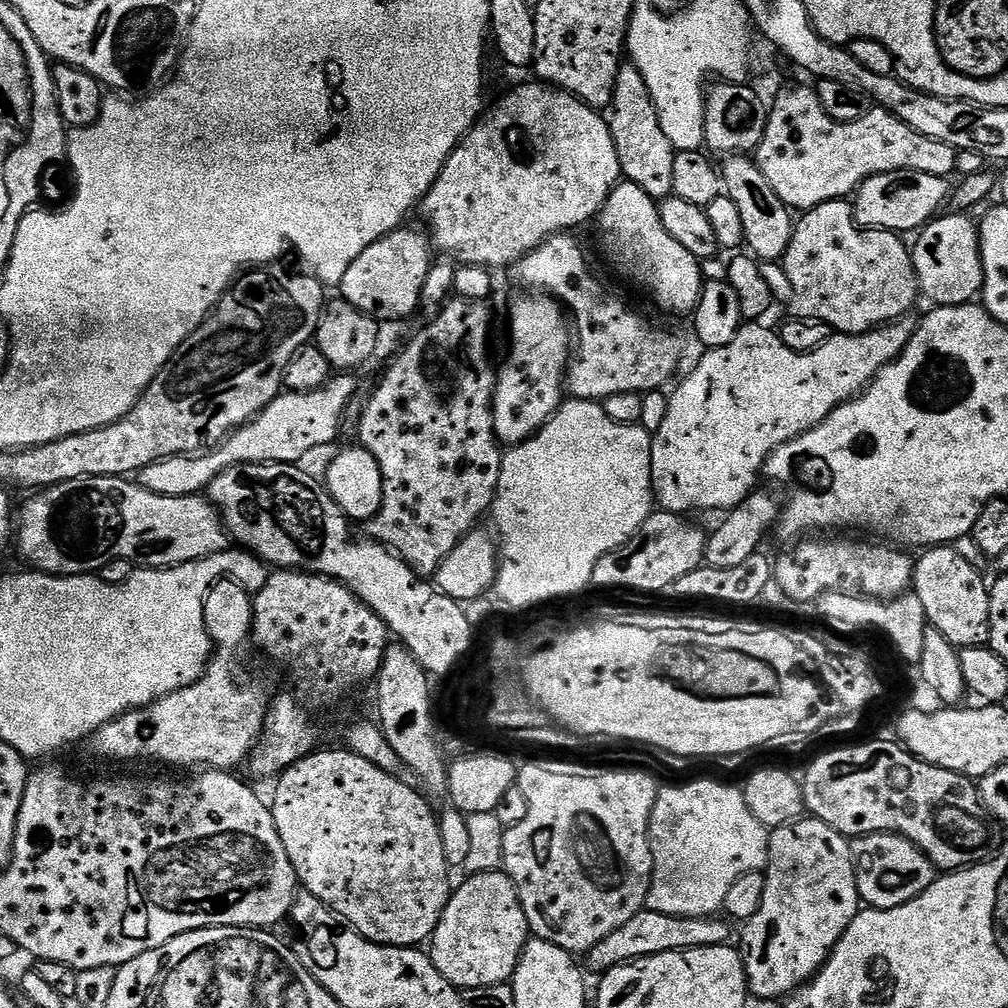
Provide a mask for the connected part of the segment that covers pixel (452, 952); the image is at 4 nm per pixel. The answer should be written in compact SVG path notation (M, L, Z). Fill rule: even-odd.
M503 870L468 876L465 881L461 888L459 885L453 891L438 926L432 931L431 958L436 964L436 969L455 988L463 990L477 988L478 986L507 984L515 974L520 955L523 954L524 946L530 939L528 919L520 905L514 882L509 878L508 873Z

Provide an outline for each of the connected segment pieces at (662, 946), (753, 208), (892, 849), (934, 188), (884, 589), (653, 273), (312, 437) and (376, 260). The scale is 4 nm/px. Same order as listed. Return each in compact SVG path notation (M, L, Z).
M645 910L634 914L630 922L618 926L610 938L602 938L598 946L594 946L586 953L586 960L596 974L609 972L619 964L628 964L631 960L641 960L647 956L657 956L667 952L685 952L706 946L728 944L731 941L733 925L727 919L720 920L715 916L667 916L661 912Z
M744 154L734 155L725 159L720 169L725 195L730 197L741 214L745 245L761 261L779 261L789 248L794 230L791 209L778 198L778 194L774 194L774 188L770 186L766 176L758 170L751 157Z
M876 832L851 841L852 861L856 867L856 885L861 901L870 908L893 908L910 902L932 885L938 872L926 854L895 832Z
M898 170L871 176L854 193L856 223L865 230L915 233L941 211L940 207L943 209L947 205L950 195L948 183L943 176L922 174L918 170Z
M804 538L793 552L788 552L774 564L774 578L785 592L787 599L804 604L815 602L829 590L851 590L873 600L895 600L912 588L914 571L913 557L908 557L899 547L887 548L884 544L863 544L860 540L820 540L824 538Z
M621 182L606 198L598 217L604 252L633 280L656 299L660 308L695 313L706 276L700 273L701 261L682 242L670 238L662 226L657 201L642 186Z
M336 374L324 387L313 392L285 391L275 400L271 400L260 415L248 421L244 427L237 428L223 444L218 444L203 454L171 456L165 460L150 462L140 469L138 482L154 494L178 498L179 496L194 496L203 493L210 486L210 482L214 482L214 478L218 478L218 474L236 468L240 464L296 464L307 452L312 452L315 448L330 443L339 434L340 423L344 420L344 411L347 410L348 403L356 396L356 378L352 374Z
M408 227L397 228L389 236L383 236L362 250L338 286L339 295L343 299L358 311L375 316L381 322L404 320L415 308L421 307L422 286L426 282L426 274L432 268L434 249L423 231L415 232Z

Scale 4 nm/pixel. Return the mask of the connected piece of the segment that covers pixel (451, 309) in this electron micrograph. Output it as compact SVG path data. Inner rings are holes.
M461 298L449 299L448 303L431 317L432 320L425 328L416 332L416 337L397 354L392 360L392 365L384 372L384 377L376 384L368 405L364 408L364 414L360 418L359 443L378 462L378 466L384 475L384 493L382 494L382 506L378 514L367 521L367 535L385 548L392 549L401 560L405 560L421 578L435 577L436 571L450 558L450 554L460 545L460 541L477 527L476 524L491 509L496 500L498 490L498 478L502 470L504 452L502 445L496 438L494 430L494 418L492 417L492 395L496 389L497 369L492 368L492 352L488 347L492 344L492 312L489 305L482 300L463 300Z

